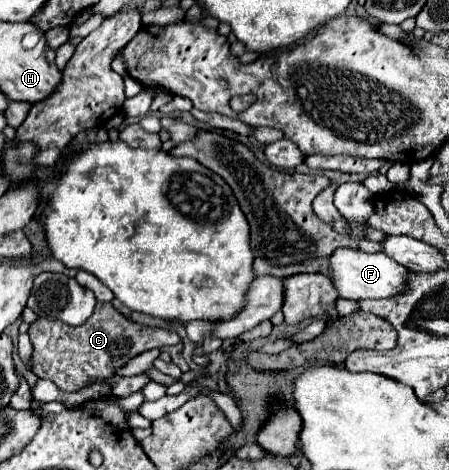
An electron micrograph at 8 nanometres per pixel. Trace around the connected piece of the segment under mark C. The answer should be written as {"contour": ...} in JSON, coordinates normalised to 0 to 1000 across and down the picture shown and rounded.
{"contour":[[[218,640],[200,679],[174,696],[151,696],[143,687],[80,679],[67,687],[67,726],[76,738],[71,751],[71,789],[89,806],[111,806],[134,832],[178,832],[214,811],[245,806],[263,785],[272,785],[294,760],[343,743],[347,734],[374,738],[401,726],[392,704],[343,700],[307,691],[272,674],[245,645]]]}

